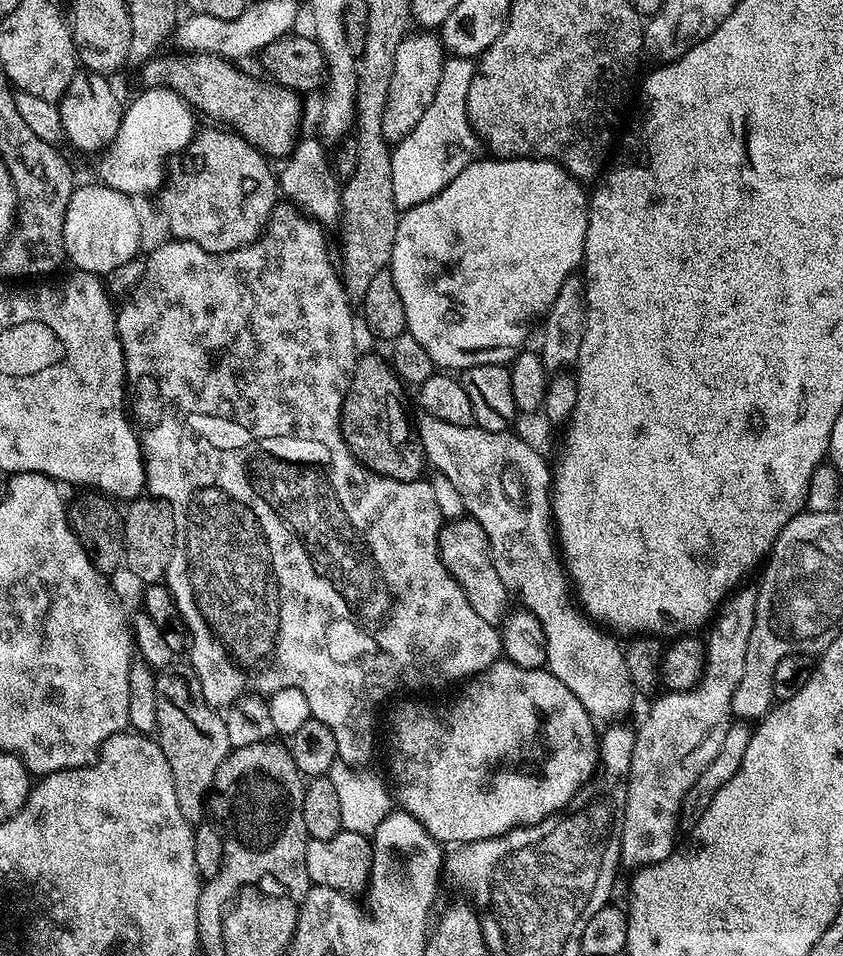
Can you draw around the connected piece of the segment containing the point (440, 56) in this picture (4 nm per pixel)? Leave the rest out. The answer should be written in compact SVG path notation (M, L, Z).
M428 30L417 33L417 36L405 36L398 46L398 54L394 54L394 78L390 78L390 94L386 94L386 110L382 114L382 134L389 142L411 134L414 126L418 126L418 121L422 119L422 114L426 114L426 106L434 102L434 90L438 90L438 82L442 82L446 53L439 35Z

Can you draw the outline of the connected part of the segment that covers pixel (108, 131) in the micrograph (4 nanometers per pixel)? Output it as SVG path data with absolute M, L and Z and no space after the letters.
M77 70L70 86L66 86L64 96L58 101L64 140L72 143L80 152L99 153L107 148L115 140L120 129L122 103L120 104L116 96L117 89L112 87L107 75Z

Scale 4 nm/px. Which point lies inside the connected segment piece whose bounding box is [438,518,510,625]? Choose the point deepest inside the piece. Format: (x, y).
(465, 551)

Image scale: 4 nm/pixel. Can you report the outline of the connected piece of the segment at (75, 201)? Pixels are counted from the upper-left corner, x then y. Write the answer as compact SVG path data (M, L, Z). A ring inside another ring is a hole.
M97 183L96 188L77 187L66 206L62 226L64 254L82 272L107 274L134 259L140 249L140 216L133 197Z

